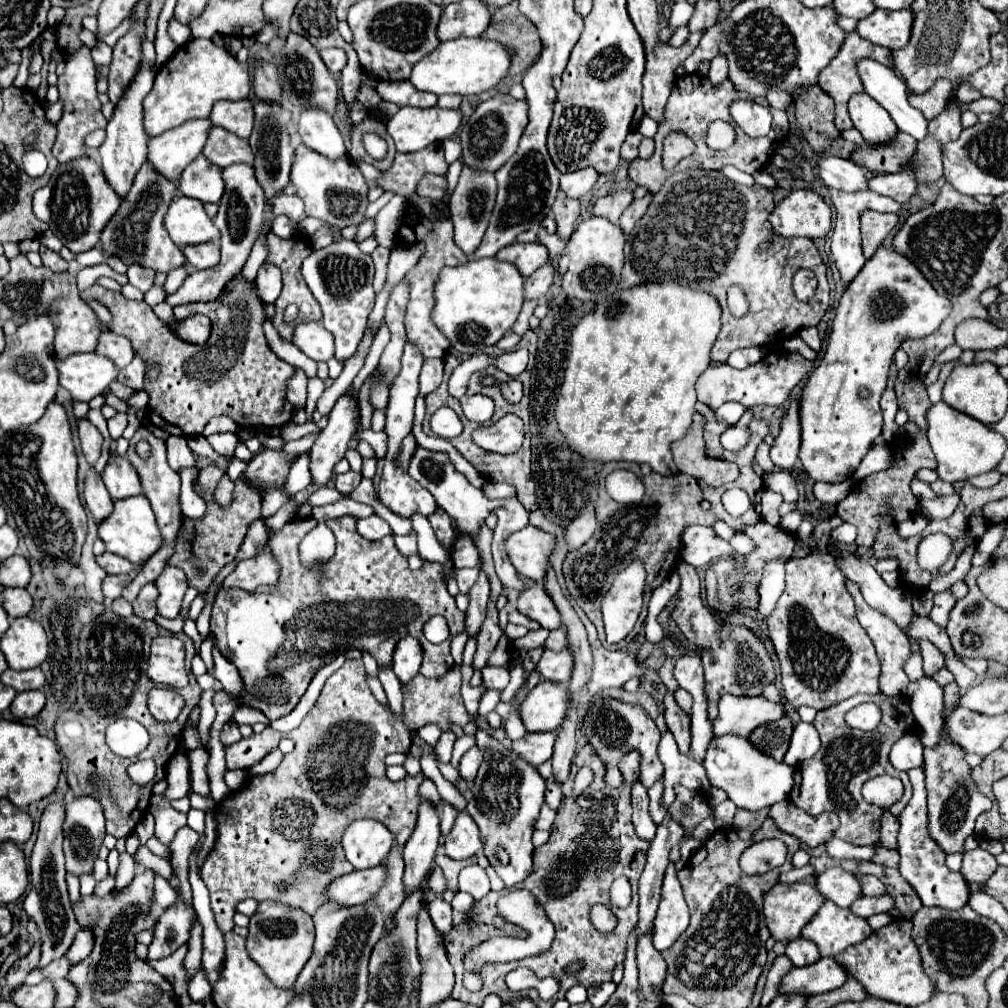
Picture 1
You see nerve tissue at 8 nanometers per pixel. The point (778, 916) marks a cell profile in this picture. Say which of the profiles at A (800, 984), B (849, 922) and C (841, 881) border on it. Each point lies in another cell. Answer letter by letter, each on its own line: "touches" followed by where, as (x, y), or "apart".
A: apart
B: touches (812, 916)
C: touches (819, 892)

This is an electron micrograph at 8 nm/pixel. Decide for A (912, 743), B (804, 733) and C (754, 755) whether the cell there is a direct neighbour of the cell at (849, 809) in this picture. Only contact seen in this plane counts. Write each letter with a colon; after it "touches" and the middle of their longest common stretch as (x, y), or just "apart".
A: touches (892, 746)
B: touches (818, 748)
C: touches (793, 782)

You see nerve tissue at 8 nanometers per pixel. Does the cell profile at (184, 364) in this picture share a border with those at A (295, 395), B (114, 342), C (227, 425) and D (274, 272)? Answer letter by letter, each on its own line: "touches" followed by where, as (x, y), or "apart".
A: touches (286, 390)
B: touches (122, 335)
C: touches (223, 416)
D: touches (258, 292)

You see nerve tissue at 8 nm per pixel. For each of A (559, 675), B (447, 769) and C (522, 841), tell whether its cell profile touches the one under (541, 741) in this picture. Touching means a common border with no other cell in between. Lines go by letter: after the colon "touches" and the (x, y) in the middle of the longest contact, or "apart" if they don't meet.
A: apart
B: apart
C: touches (529, 763)

